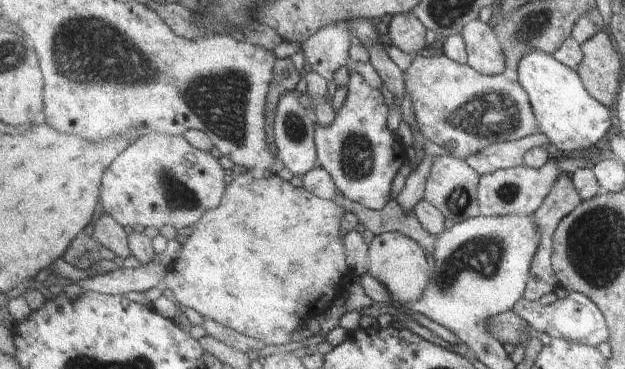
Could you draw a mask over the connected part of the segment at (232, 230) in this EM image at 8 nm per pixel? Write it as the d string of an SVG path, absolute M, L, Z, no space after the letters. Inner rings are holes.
M251 172L243 175L236 175L227 185L226 194L223 197L222 204L217 208L206 210L201 220L196 222L192 228L192 233L182 240L183 254L174 263L168 266L167 276L162 287L169 288L179 304L193 308L204 319L217 321L223 326L236 330L238 333L259 339L267 344L269 350L282 348L287 344L289 336L304 326L304 323L313 317L327 312L331 306L340 302L348 289L350 280L355 278L355 272L347 262L347 253L344 245L343 234L341 230L341 218L345 216L346 210L339 206L335 201L324 199L304 186L295 187L289 181L281 179L278 175L265 175L262 178L255 178Z

